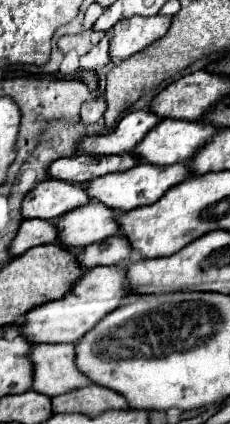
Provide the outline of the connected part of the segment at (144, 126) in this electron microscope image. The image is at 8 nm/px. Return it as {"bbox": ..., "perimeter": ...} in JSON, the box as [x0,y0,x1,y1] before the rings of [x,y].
{"bbox":[78,109,162,155],"perimeter":[[[150,109],[132,111],[122,117],[122,121],[116,125],[114,131],[110,131],[108,135],[86,137],[78,149],[92,155],[130,153],[146,137],[146,133],[150,133],[160,121],[162,117],[158,117]]]}

